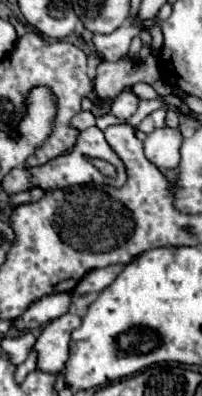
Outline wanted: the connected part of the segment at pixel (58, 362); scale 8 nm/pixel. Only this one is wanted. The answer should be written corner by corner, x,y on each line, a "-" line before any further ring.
65,313
57,319
53,319
39,335
37,339
37,369
45,373
59,373
65,367
65,361
69,359
69,343
71,343
71,331
81,325
81,317
73,313

